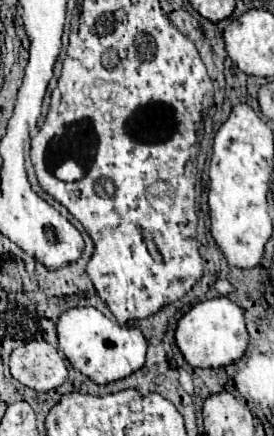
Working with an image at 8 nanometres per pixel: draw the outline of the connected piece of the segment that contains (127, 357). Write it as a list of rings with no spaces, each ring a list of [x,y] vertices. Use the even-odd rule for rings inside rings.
[[[74,307],[62,313],[62,319],[58,319],[58,341],[74,369],[98,385],[128,377],[144,365],[146,339],[142,331],[132,325],[118,325],[110,321],[96,307]]]

